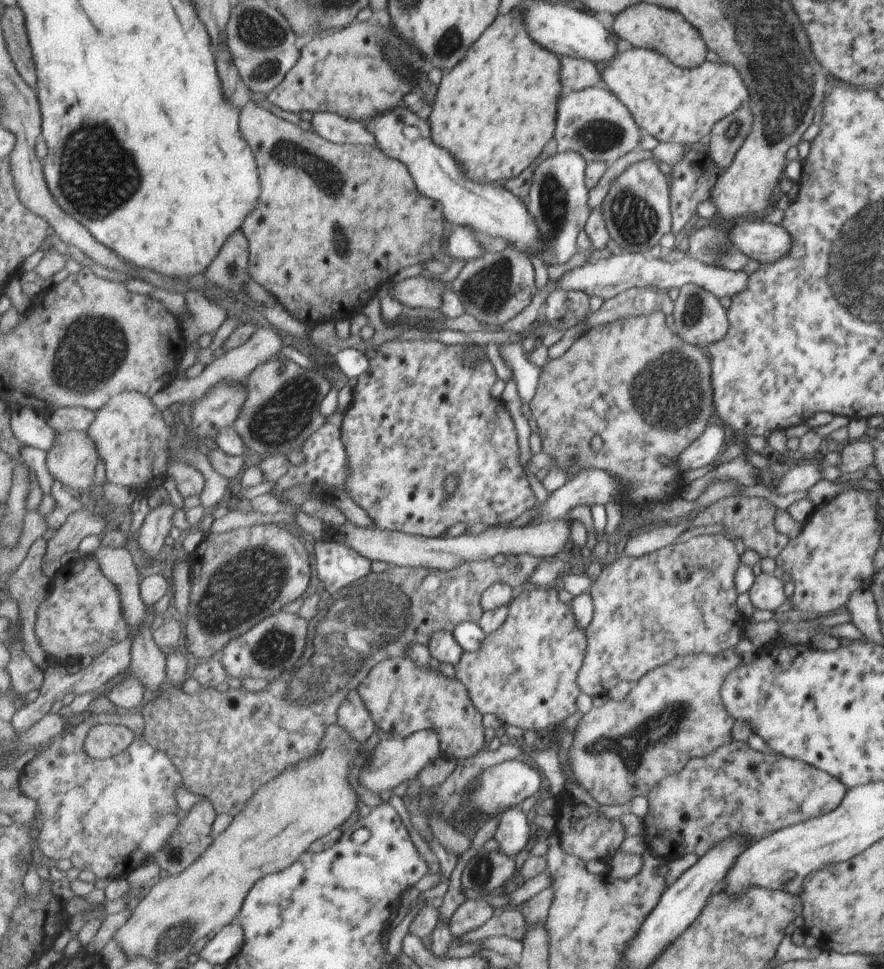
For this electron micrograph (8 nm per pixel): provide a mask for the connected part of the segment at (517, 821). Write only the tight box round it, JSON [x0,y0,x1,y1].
[493,804,536,858]

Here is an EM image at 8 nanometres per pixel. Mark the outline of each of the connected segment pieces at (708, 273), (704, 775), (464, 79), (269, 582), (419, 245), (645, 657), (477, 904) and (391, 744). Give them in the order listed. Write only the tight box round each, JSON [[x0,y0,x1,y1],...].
[[555,251,747,299],[643,739,845,863],[425,10,563,184],[183,524,311,661],[239,99,448,327],[578,534,747,697],[450,897,497,938],[360,728,442,794]]

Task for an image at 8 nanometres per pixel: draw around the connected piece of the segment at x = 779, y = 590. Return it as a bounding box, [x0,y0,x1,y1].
[748,573,789,613]

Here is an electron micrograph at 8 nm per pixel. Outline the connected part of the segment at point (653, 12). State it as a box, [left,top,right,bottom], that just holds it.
[610,4,705,69]

